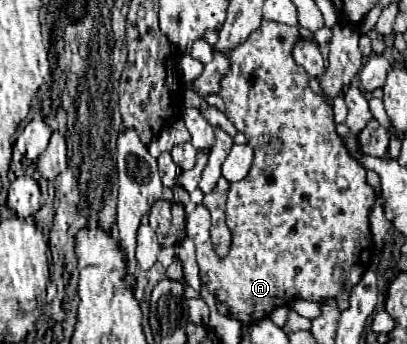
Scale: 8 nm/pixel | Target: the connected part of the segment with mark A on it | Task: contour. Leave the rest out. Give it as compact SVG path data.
M263 20L261 26L249 34L249 38L245 42L241 42L241 46L235 46L235 50L231 50L227 54L229 58L229 72L225 74L225 78L221 78L221 90L219 90L219 96L223 98L225 102L225 114L227 118L235 124L235 128L239 132L243 132L247 136L247 144L255 148L255 158L253 158L253 164L251 164L251 170L249 174L239 180L239 182L233 182L231 188L229 188L229 198L227 198L227 226L231 228L233 232L233 242L231 242L231 250L225 258L219 258L215 252L213 252L213 246L211 246L211 238L209 238L209 226L211 226L211 216L207 212L207 208L203 204L195 206L195 210L187 216L187 236L195 242L197 246L197 262L199 262L199 268L201 268L201 280L207 284L209 292L217 298L217 300L223 300L229 308L229 314L237 320L241 320L245 324L245 328L261 318L267 318L271 314L273 308L277 306L285 306L285 304L291 304L293 300L309 300L309 302L321 302L323 298L337 298L339 302L339 308L345 310L349 306L347 298L349 298L349 292L351 288L361 280L363 272L369 268L371 264L371 258L373 258L373 252L375 252L375 246L373 246L373 238L371 238L371 230L369 230L369 212L371 212L371 206L373 206L373 200L375 200L375 192L373 188L367 184L365 180L365 174L367 170L357 164L351 156L349 156L349 150L345 146L345 142L339 138L339 134L335 132L335 122L333 122L333 110L329 104L323 102L323 98L319 98L311 88L309 88L309 74L307 70L301 70L301 66L297 66L297 62L293 62L293 42L297 42L297 38L301 38L299 34L299 28L297 26L287 26L287 24L279 24L279 22L271 22L271 20Z

